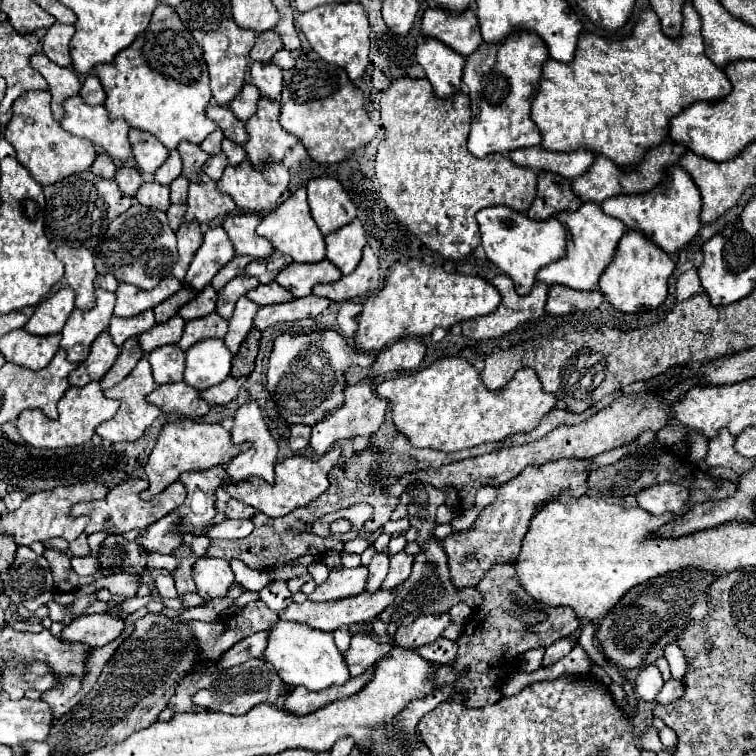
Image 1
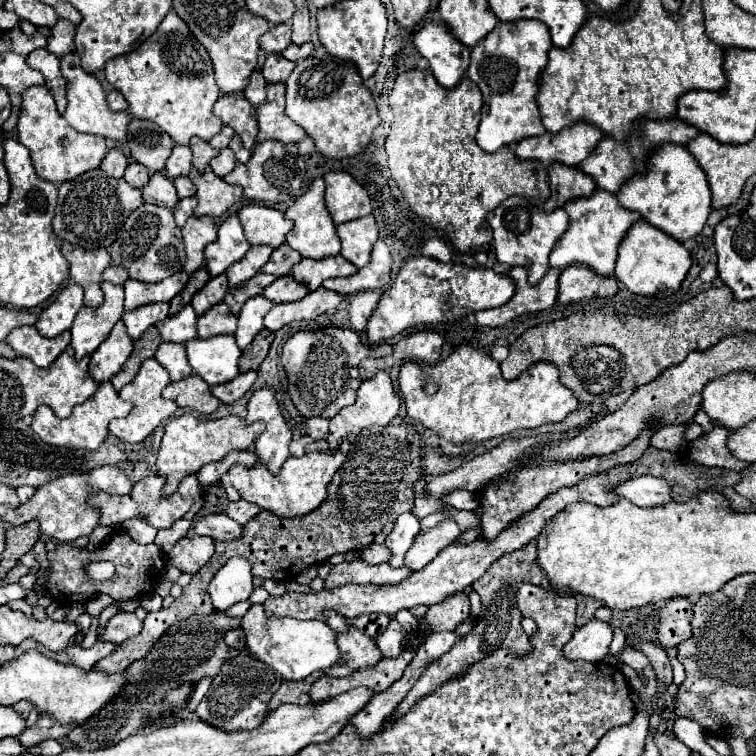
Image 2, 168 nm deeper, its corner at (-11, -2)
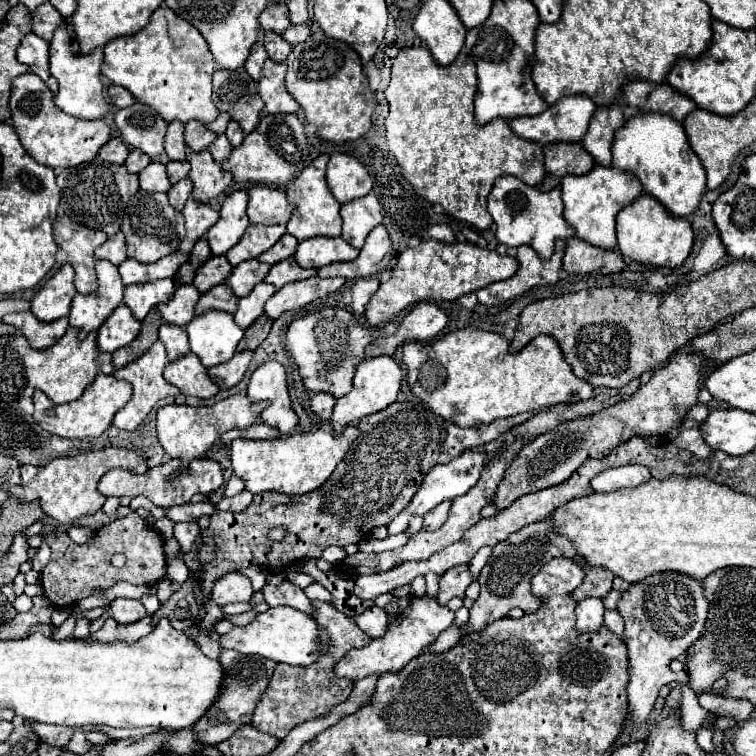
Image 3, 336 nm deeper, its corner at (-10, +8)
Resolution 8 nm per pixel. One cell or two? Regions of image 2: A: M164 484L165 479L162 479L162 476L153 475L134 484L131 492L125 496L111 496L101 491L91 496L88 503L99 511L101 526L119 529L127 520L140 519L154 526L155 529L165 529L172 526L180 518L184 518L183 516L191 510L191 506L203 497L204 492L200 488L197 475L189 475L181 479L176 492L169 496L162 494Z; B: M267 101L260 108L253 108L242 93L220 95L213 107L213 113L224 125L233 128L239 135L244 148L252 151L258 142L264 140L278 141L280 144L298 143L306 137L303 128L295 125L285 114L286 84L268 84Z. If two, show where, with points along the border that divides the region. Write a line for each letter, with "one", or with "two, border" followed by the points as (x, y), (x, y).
A: one
B: two, border (256, 108), (258, 129), (256, 139), (258, 141)

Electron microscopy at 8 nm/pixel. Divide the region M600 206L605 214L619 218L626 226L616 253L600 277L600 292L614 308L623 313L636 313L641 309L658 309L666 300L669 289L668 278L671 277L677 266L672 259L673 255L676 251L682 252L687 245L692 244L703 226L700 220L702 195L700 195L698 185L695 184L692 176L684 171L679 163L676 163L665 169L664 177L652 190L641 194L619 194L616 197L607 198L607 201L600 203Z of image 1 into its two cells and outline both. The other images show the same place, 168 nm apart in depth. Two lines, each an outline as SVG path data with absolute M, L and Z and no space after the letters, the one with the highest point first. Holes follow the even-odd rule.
M679 163L665 169L664 177L652 190L641 194L619 194L607 198L607 201L600 203L600 206L605 214L624 222L626 229L644 234L649 241L671 255L675 255L676 251L682 252L687 245L692 244L703 226L700 220L702 209L700 189Z
M626 229L618 243L616 253L605 268L599 281L599 289L609 303L623 313L636 313L641 309L658 309L668 294L668 278L677 263L657 244L649 241L644 234Z

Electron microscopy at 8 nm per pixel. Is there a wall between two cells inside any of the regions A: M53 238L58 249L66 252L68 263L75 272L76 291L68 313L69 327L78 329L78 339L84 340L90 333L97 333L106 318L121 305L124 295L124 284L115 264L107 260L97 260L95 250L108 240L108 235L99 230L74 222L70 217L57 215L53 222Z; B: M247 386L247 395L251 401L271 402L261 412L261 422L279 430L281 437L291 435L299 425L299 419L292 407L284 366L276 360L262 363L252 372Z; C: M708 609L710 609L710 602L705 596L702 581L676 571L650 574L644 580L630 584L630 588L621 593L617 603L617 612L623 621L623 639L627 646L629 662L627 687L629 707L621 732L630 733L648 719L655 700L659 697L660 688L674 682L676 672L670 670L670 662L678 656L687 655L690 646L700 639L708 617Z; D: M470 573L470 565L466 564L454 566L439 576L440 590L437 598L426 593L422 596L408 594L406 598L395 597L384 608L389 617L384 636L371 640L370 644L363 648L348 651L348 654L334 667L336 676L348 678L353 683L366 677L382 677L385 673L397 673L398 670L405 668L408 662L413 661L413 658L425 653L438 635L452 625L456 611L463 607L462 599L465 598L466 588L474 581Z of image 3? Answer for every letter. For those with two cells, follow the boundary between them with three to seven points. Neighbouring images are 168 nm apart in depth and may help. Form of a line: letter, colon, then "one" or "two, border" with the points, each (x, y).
A: two, border (97, 260), (94, 264), (96, 288), (90, 293), (77, 292)
B: one
C: one
D: two, border (437, 598), (441, 605), (454, 597), (461, 599)

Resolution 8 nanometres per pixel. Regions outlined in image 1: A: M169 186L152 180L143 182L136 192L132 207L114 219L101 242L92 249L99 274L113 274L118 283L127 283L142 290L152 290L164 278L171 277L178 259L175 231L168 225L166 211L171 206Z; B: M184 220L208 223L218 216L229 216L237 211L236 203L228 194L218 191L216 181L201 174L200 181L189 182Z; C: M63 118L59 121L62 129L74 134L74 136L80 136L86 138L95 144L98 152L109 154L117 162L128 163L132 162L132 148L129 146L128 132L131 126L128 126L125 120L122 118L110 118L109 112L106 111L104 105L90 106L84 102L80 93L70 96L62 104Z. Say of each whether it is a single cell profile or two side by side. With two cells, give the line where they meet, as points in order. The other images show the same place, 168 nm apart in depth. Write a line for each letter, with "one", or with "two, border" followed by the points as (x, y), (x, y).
A: two, border (134, 200), (148, 207), (156, 207), (165, 211)
B: one
C: one

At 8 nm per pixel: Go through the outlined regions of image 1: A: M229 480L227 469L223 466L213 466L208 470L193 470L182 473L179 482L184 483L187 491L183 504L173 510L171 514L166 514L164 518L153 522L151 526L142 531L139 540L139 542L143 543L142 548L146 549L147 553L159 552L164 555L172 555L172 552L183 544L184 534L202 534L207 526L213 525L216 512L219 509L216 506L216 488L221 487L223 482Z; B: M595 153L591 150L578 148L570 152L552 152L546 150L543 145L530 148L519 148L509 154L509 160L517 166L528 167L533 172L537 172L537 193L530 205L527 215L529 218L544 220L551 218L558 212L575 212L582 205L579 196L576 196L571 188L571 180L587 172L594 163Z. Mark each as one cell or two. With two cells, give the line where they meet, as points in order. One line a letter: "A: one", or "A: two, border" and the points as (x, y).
A: one
B: two, border (537, 173), (541, 170), (553, 171), (563, 175), (570, 181)

